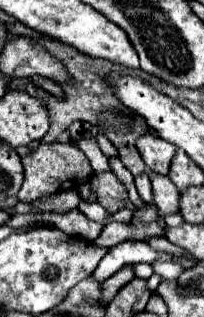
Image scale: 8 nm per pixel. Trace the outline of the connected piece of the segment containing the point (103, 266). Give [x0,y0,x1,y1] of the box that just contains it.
[92,240,178,282]

